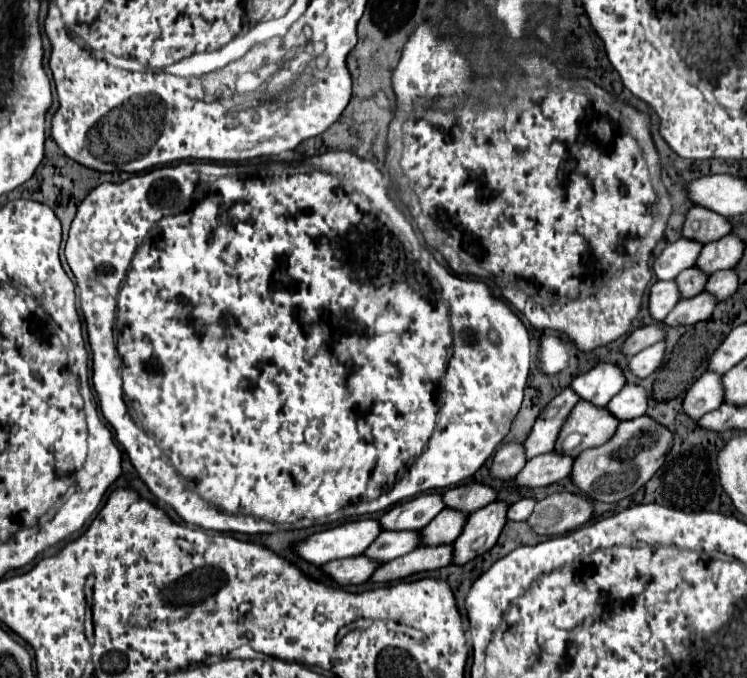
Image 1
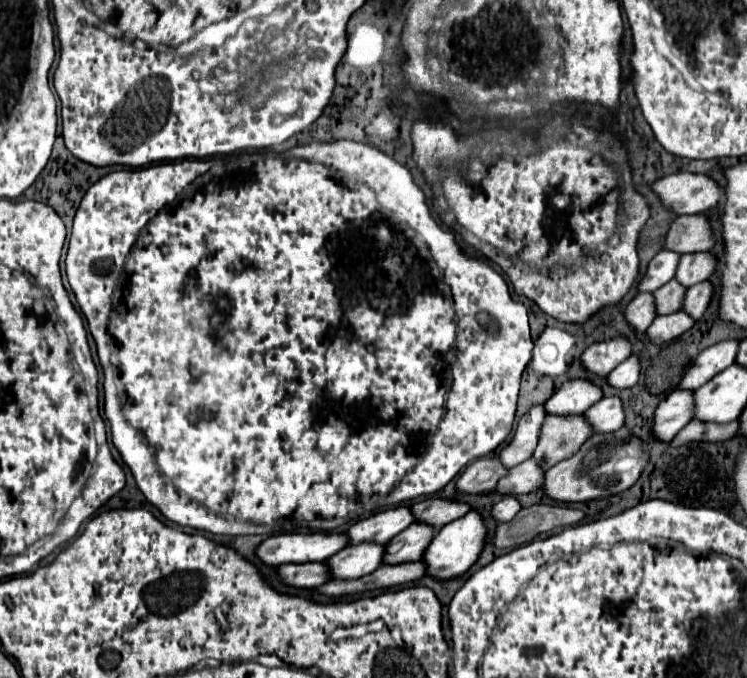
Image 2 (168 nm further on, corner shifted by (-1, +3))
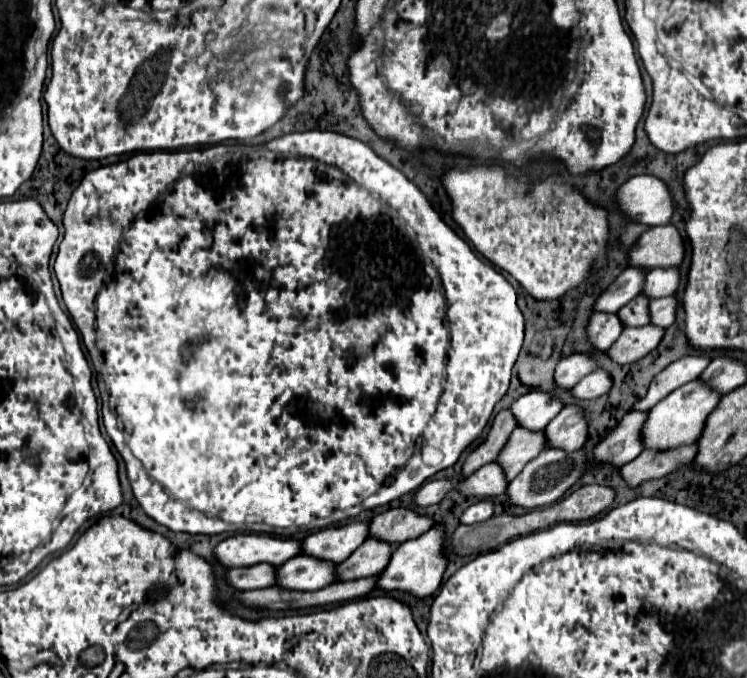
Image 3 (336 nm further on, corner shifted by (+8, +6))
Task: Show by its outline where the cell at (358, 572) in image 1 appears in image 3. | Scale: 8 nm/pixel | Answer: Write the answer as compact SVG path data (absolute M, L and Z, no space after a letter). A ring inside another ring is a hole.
M256 564L248 568L230 568L226 572L226 582L236 590L268 588L274 584L274 566Z

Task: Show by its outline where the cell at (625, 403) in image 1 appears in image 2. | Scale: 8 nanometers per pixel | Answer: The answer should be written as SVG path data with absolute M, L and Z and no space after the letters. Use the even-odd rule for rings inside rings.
M617 395L603 397L593 407L589 407L583 415L593 425L595 433L617 431L625 425L625 409L623 409L621 397L617 397Z

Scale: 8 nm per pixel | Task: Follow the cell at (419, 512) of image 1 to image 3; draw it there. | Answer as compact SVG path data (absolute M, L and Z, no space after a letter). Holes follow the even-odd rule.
M352 522L342 528L324 528L302 542L302 554L318 560L346 560L368 538L368 522Z

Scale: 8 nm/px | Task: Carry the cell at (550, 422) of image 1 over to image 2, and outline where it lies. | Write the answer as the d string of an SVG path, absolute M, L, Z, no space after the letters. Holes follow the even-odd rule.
M537 405L525 413L519 421L517 433L511 443L499 453L499 459L505 467L515 467L529 459L537 447L537 435L541 435L541 423L545 421L545 407Z

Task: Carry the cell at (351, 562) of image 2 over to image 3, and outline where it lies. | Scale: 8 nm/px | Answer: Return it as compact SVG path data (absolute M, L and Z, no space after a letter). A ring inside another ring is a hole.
M294 556L294 560L276 566L276 584L284 590L312 592L334 582L336 564L312 556Z

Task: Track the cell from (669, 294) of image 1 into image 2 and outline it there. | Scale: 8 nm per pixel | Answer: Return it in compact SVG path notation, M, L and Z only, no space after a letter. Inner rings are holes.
M639 293L625 311L625 319L635 331L647 331L647 327L655 319L655 307L653 307L653 293Z

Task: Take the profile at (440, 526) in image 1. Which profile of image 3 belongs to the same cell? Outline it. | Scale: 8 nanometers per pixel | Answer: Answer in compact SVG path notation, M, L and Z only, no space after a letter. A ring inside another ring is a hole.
M368 538L360 548L356 548L356 552L352 552L352 556L348 556L348 560L336 566L336 582L378 576L388 564L390 554L392 546L388 542Z

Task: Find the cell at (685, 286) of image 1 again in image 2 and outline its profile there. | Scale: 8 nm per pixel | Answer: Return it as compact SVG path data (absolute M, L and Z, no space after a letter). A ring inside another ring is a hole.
M671 279L665 287L659 287L655 291L655 307L657 307L657 315L669 315L681 309L683 299L685 299L687 287L681 287L681 283L677 283L677 279Z

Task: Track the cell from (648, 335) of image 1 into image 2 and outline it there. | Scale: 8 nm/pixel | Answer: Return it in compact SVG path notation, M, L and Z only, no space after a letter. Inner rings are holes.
M615 337L611 341L601 341L591 345L583 355L583 365L595 375L609 375L621 361L631 357L633 343L627 337Z

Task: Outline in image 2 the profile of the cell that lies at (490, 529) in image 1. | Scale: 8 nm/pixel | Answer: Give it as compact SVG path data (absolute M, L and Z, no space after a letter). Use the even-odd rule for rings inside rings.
M469 511L461 519L451 521L445 527L441 527L441 531L437 531L435 539L431 541L431 545L427 547L427 551L423 555L423 559L427 561L427 575L439 577L439 579L451 579L455 575L465 573L479 559L479 555L487 543L487 533L489 533L489 529L481 517L481 513L477 513L477 511Z

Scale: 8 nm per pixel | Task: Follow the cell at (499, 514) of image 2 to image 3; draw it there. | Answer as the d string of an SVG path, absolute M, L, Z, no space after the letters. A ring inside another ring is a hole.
M480 500L476 504L472 504L462 516L460 516L460 522L462 524L476 524L476 522L484 522L492 516L492 502L488 500Z

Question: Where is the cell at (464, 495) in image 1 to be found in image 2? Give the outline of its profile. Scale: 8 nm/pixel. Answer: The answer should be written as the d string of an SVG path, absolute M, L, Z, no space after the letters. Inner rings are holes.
M429 497L425 501L419 501L411 507L413 515L421 523L431 523L435 529L441 529L443 525L463 517L467 511L471 511L471 505L465 501L455 499L441 499L441 497Z

